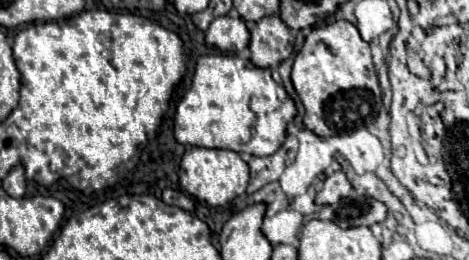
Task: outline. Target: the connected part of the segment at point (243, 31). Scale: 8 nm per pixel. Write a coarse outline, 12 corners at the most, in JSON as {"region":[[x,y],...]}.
{"region":[[220,16],[206,42],[222,52],[240,54],[250,32],[240,18]]}

